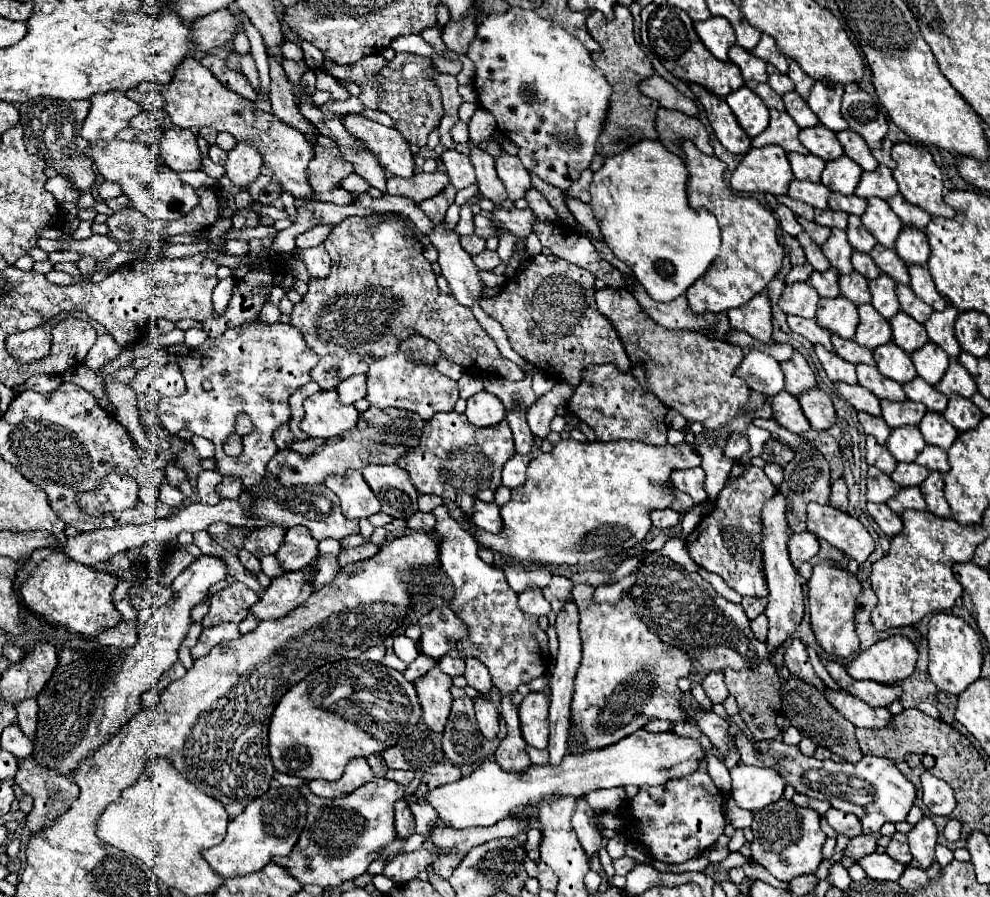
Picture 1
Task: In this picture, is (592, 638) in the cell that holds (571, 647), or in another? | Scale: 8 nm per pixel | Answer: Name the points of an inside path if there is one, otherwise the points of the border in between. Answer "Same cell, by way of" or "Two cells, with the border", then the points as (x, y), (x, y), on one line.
Two cells, with the border (569, 727), (569, 713), (571, 701), (574, 695), (574, 682), (582, 659), (582, 639), (578, 628), (580, 623), (580, 613), (577, 604), (572, 600)

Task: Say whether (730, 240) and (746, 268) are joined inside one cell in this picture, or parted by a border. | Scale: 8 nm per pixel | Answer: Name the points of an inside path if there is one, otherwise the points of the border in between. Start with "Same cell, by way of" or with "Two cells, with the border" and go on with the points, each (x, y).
Same cell, by way of (736, 265)

